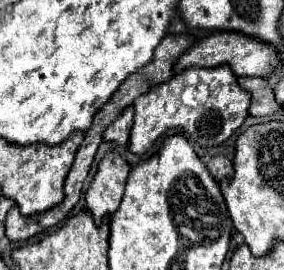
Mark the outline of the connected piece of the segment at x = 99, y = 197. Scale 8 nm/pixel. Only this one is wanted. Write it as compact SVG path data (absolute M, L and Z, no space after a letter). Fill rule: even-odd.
M108 151L98 165L98 171L86 191L88 211L100 225L106 213L114 213L122 201L124 185L130 165L122 159L118 151Z

